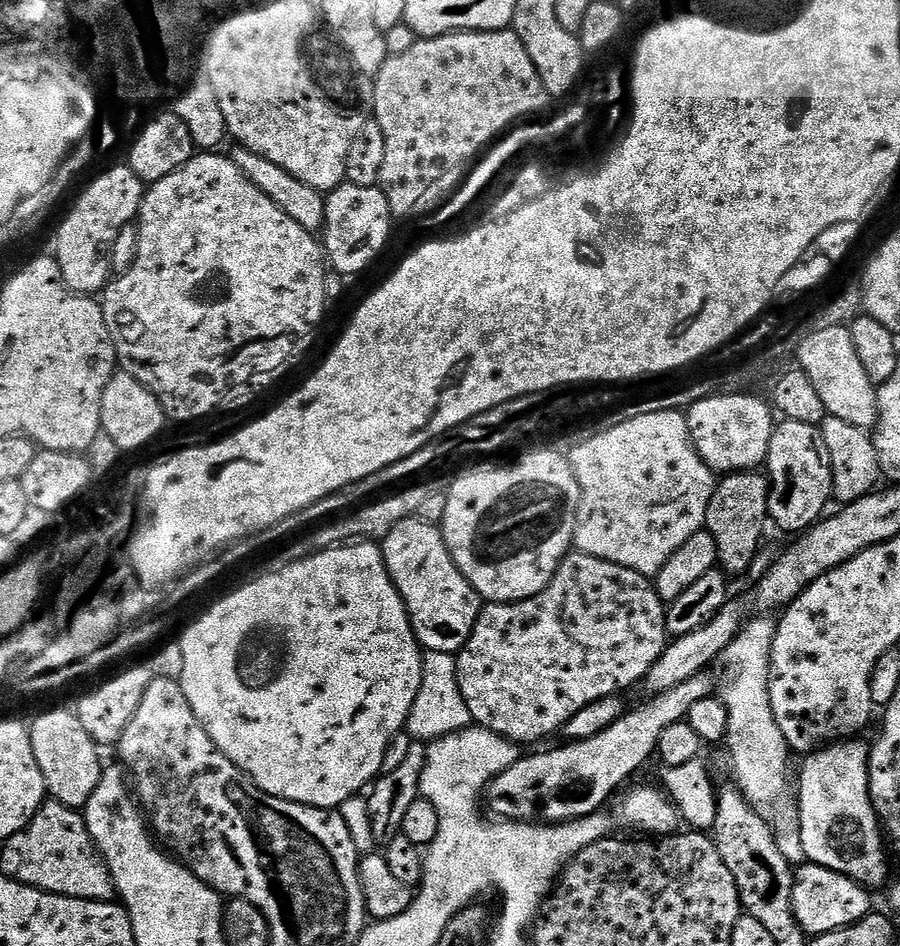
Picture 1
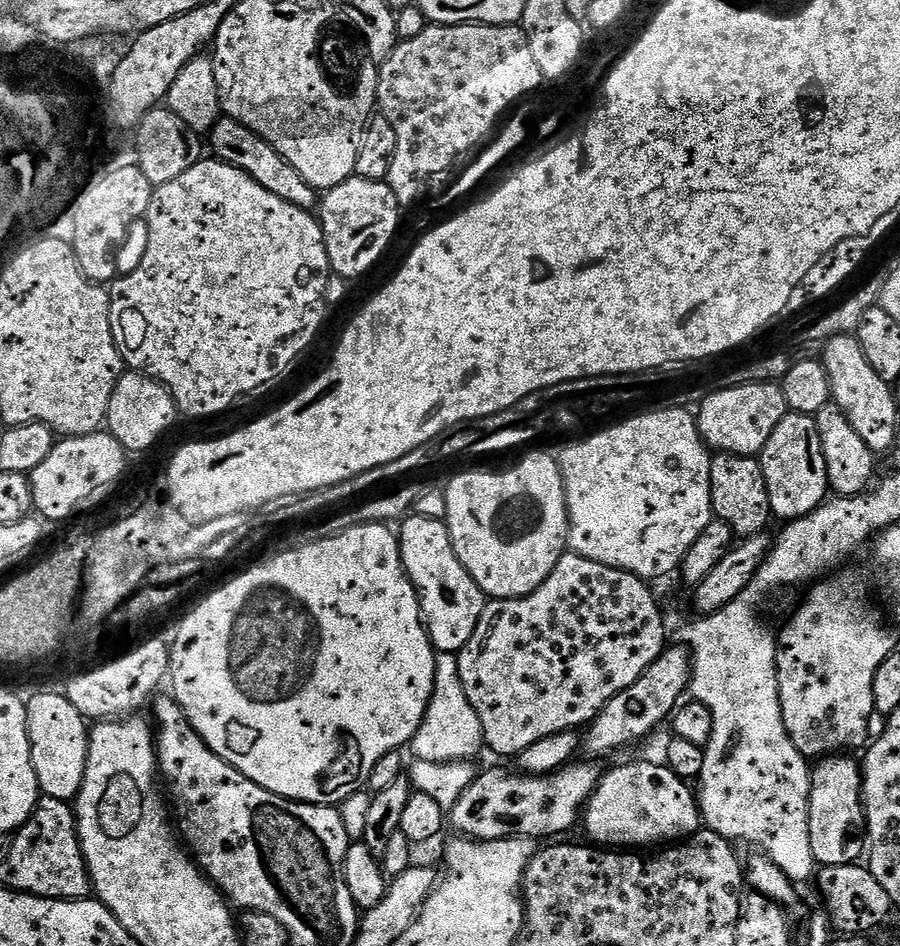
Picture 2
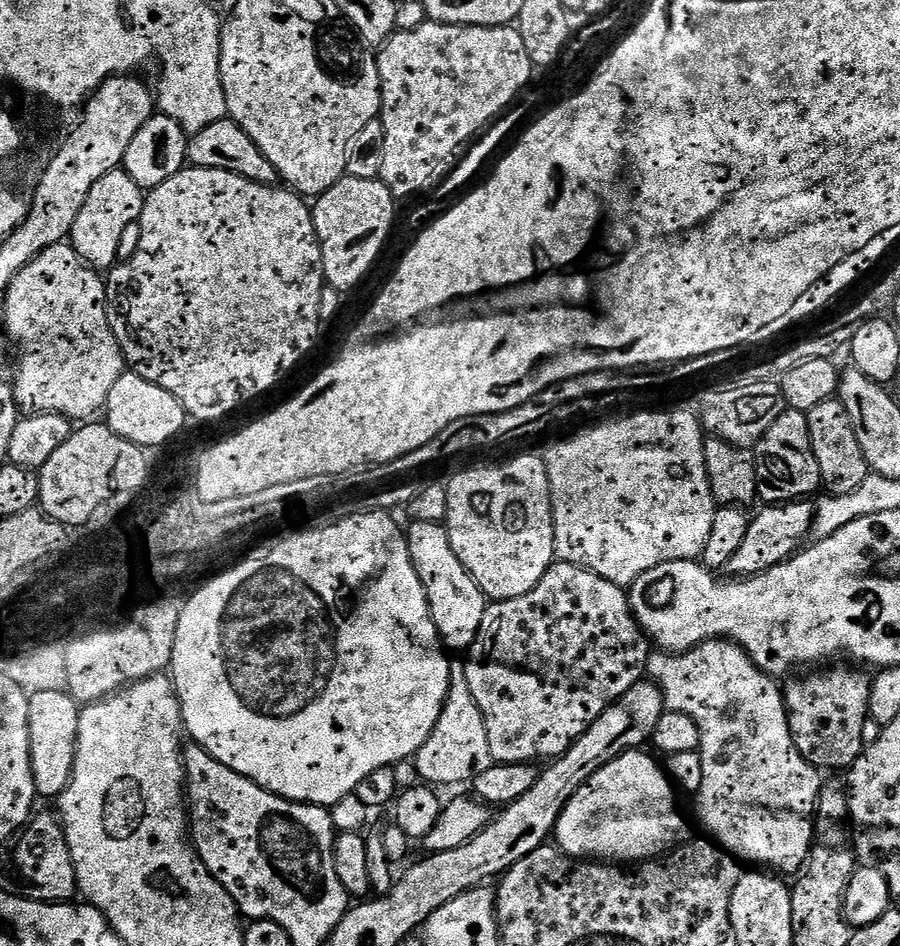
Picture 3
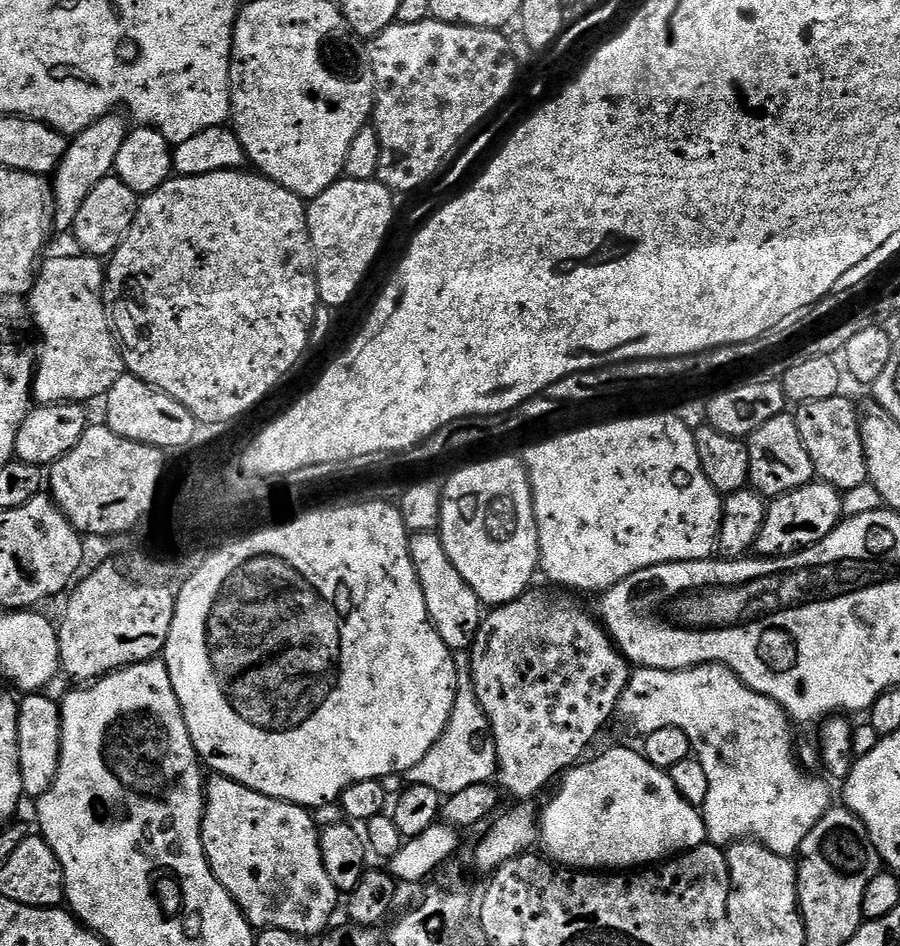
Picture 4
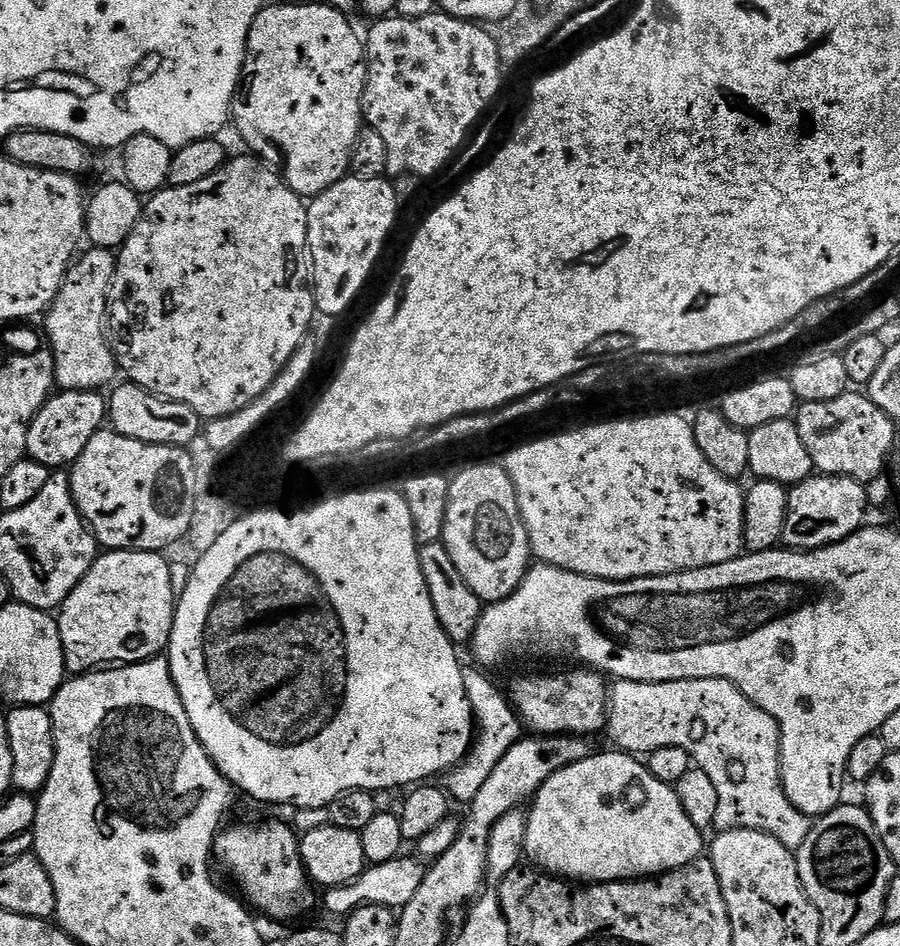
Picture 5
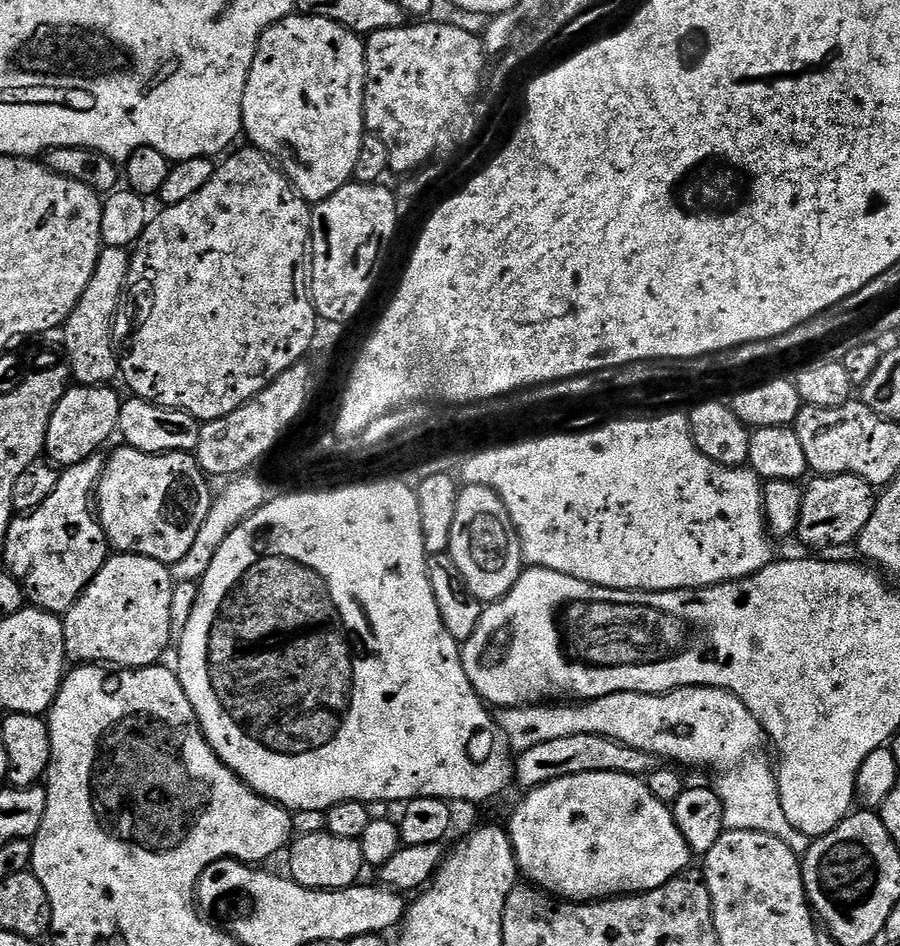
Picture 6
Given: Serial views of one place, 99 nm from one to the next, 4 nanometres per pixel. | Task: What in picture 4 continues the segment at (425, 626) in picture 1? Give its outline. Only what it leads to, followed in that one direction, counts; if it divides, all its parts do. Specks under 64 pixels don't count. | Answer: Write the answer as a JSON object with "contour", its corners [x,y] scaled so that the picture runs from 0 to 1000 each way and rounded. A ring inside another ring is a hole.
{"contour":[[[484,562],[457,563],[453,569],[453,580],[456,594],[464,607],[464,615],[473,632],[476,652],[480,654],[480,660],[487,666],[491,679],[496,679],[496,683],[507,691],[523,686],[536,654],[536,640],[531,628],[527,628],[518,611],[509,607],[504,594],[500,594],[500,586],[496,586],[496,577],[491,577]]]}

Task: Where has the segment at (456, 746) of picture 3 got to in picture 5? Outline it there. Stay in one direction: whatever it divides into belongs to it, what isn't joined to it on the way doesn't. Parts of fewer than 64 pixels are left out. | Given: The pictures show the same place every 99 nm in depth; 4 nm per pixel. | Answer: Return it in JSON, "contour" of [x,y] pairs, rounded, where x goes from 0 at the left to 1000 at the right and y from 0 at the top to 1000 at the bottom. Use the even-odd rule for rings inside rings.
{"contour":[[[529,704],[523,705],[516,706],[513,721],[518,725],[518,738],[524,747],[527,785],[520,798],[492,821],[493,826],[491,825],[499,842],[503,847],[516,846],[514,848],[523,848],[528,844],[536,827],[540,827],[540,822],[544,822],[544,814],[549,814],[549,810],[553,810],[553,805],[560,800],[562,793],[567,793],[567,789],[571,789],[580,781],[578,759],[573,756],[569,745],[564,743],[563,735],[557,728],[554,732],[542,720],[543,711],[541,709]]]}

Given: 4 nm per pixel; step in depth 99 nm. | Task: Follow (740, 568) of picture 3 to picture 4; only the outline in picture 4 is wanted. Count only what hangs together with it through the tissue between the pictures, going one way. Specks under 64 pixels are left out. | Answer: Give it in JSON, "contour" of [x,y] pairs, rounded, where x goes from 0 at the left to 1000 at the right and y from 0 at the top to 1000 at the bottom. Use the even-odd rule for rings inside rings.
{"contour":[[[903,510],[881,520],[861,525],[854,532],[851,552],[847,564],[840,570],[838,580],[841,589],[863,592],[866,588],[881,588],[903,579],[913,573],[939,549],[938,525],[927,514],[914,510]]]}

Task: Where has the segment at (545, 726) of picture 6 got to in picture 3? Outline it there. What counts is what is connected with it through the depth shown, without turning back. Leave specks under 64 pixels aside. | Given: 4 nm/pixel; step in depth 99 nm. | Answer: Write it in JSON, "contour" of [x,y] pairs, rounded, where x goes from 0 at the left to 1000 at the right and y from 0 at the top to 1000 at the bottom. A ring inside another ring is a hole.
{"contour":[[[787,677],[783,681],[778,681],[764,689],[754,691],[743,691],[737,687],[729,687],[721,692],[719,714],[733,726],[733,732],[738,736],[738,746],[743,753],[757,753],[771,763],[776,763],[778,772],[778,793],[780,801],[780,831],[776,838],[778,845],[778,867],[787,874],[786,883],[794,887],[796,891],[802,896],[809,897],[817,903],[823,910],[841,909],[841,914],[852,915],[863,923],[880,922],[888,923],[889,918],[893,914],[893,908],[898,906],[899,901],[904,895],[902,889],[902,879],[904,881],[903,864],[907,863],[907,852],[911,848],[911,835],[913,832],[912,817],[882,789],[882,780],[878,776],[876,766],[876,752],[871,745],[871,733],[868,724],[859,716],[851,714],[838,699],[833,697],[827,686],[813,680],[811,677]]]}

